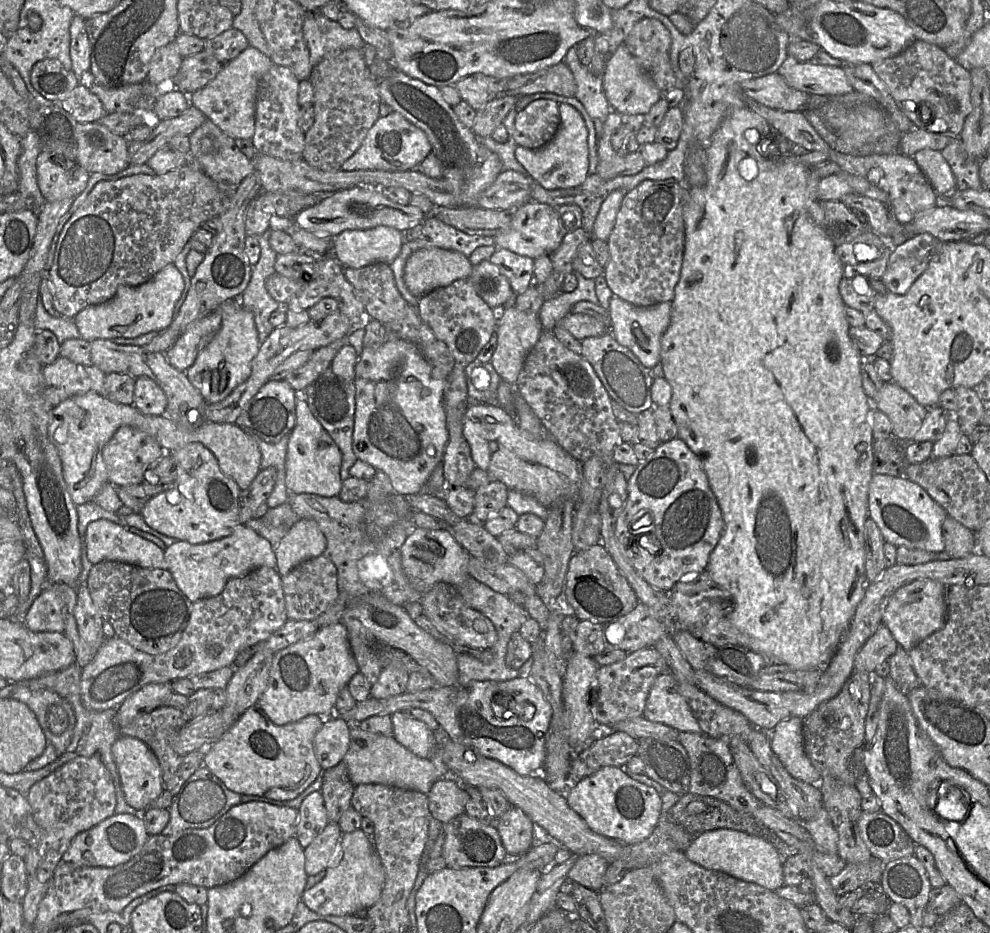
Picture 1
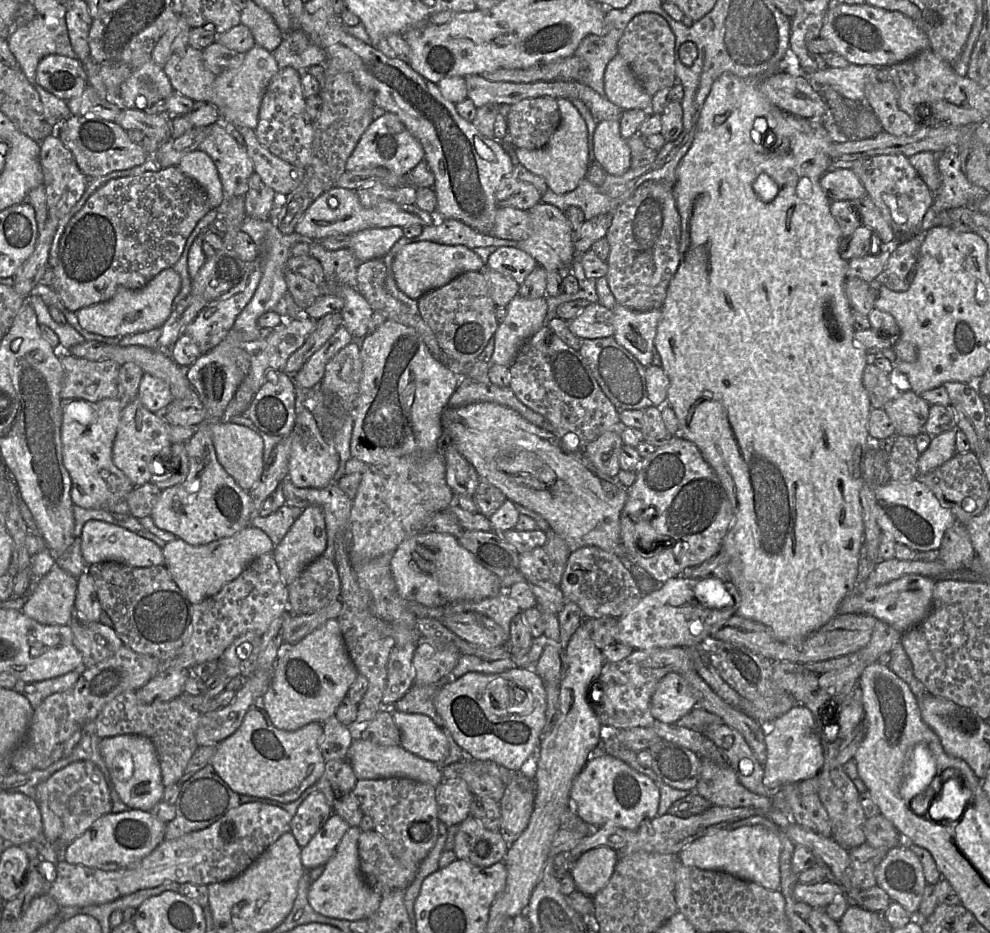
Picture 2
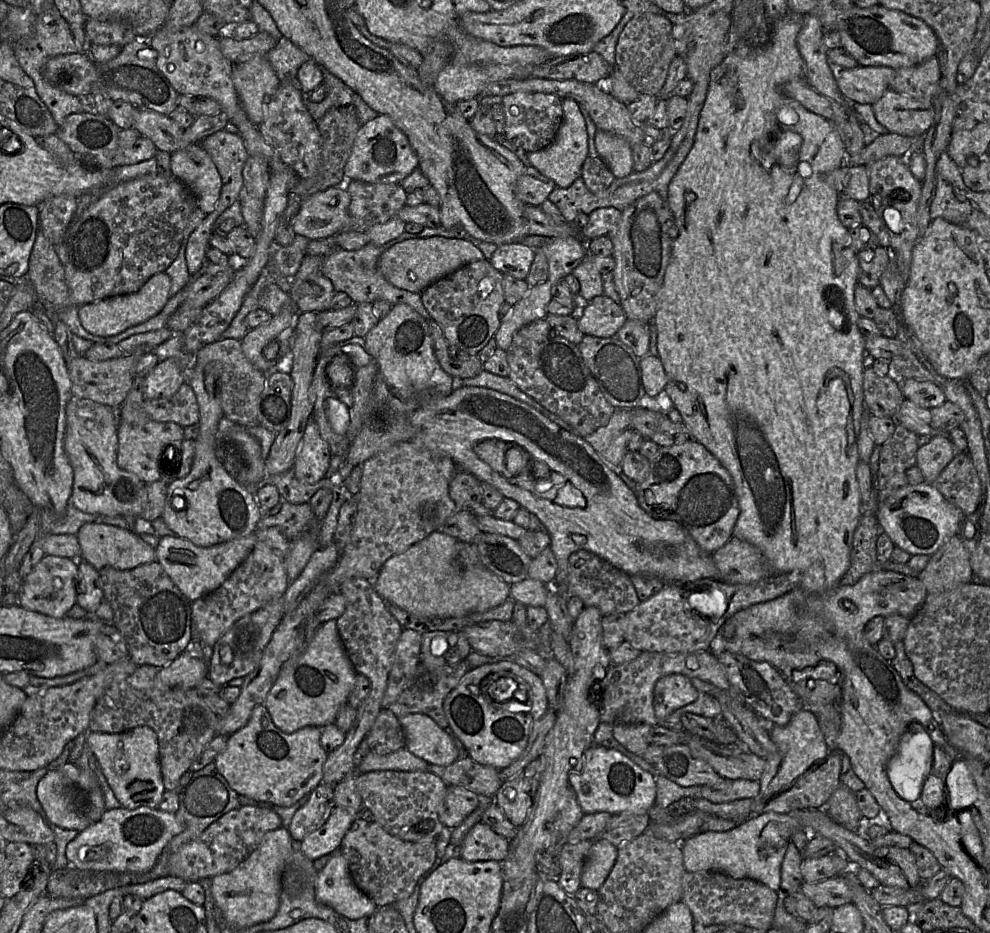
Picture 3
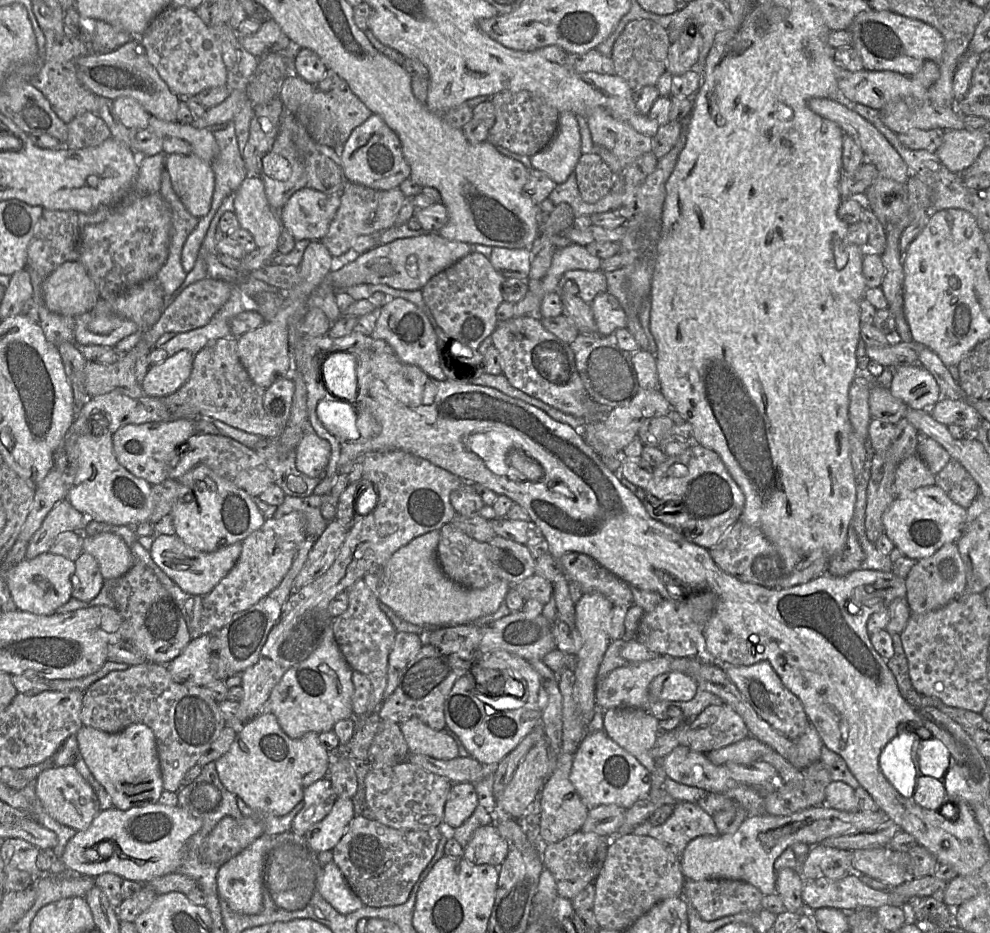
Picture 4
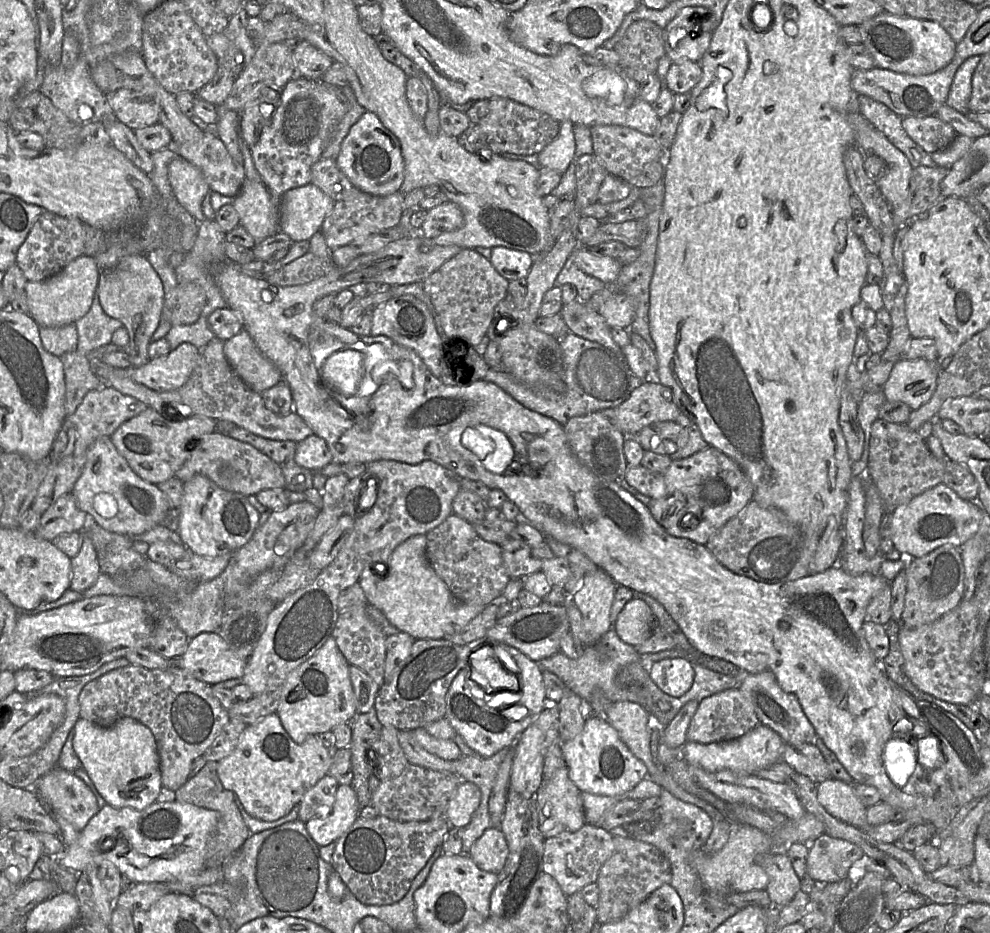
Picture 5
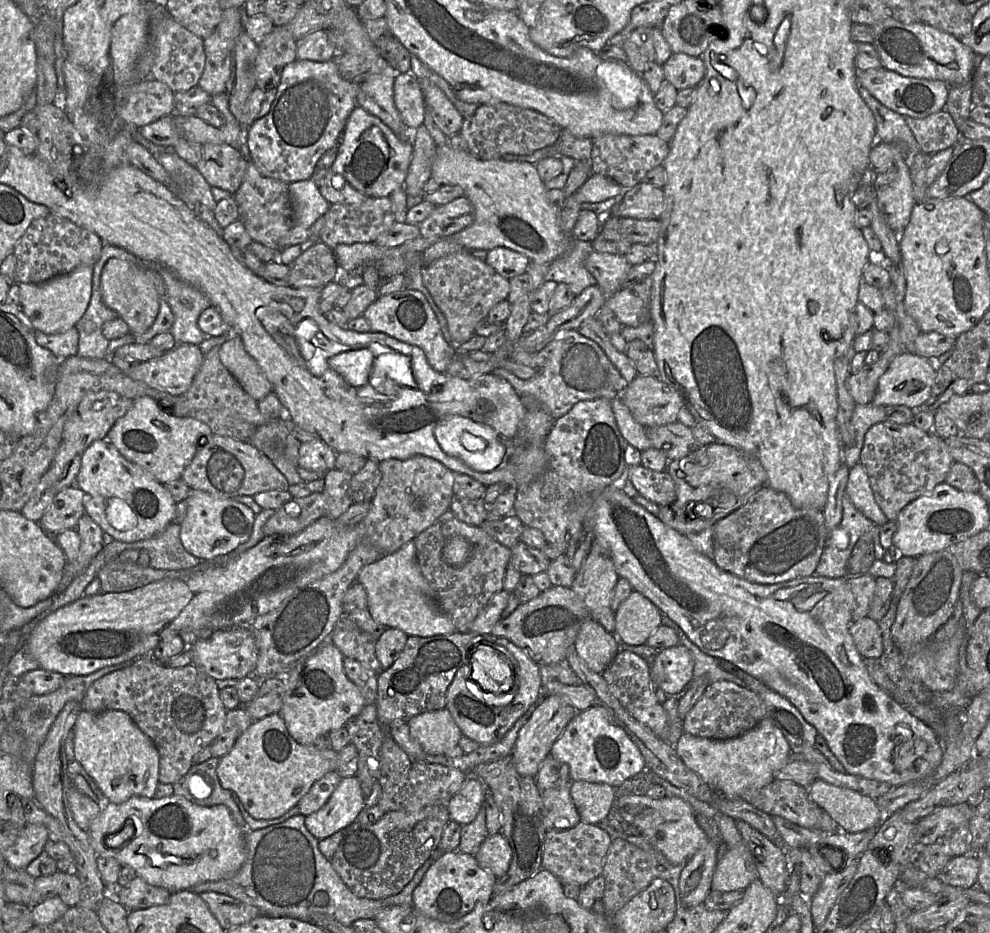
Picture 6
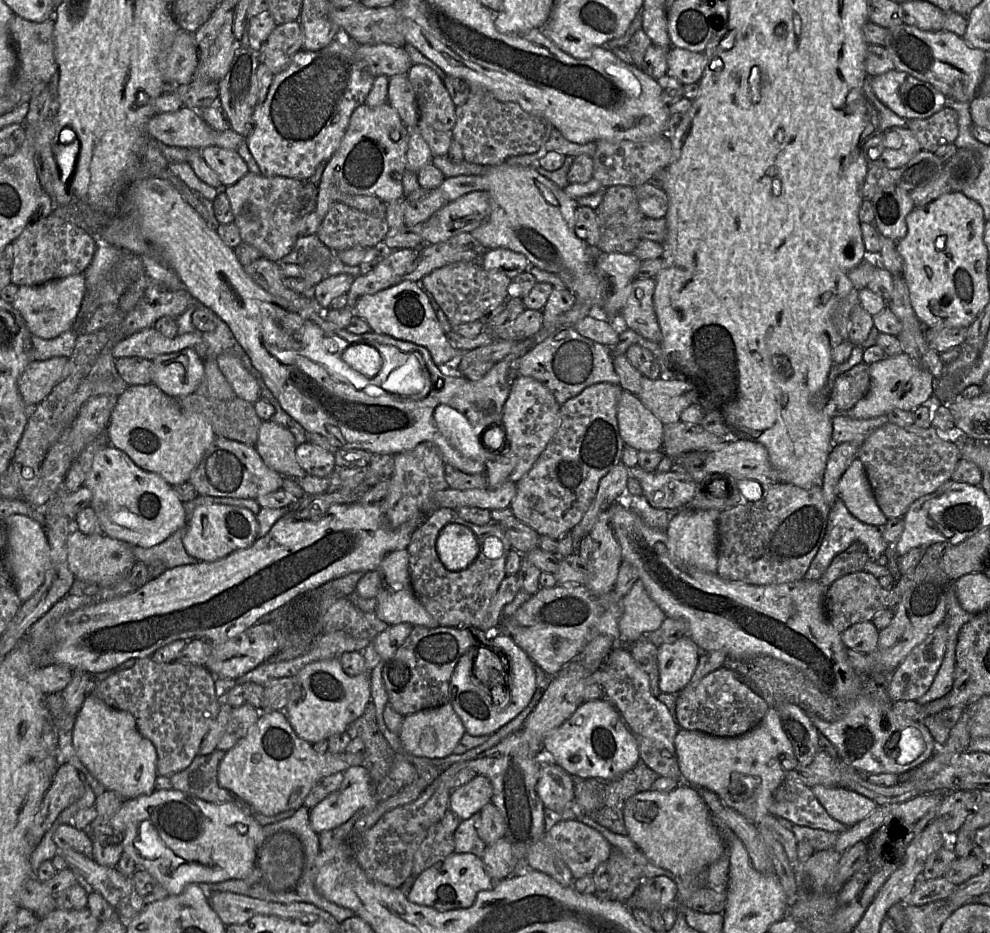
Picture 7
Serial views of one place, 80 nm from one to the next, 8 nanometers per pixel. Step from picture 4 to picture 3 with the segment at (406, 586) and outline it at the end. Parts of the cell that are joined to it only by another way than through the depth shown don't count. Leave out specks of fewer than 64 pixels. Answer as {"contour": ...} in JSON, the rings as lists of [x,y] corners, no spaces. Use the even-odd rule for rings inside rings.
{"contour":[[[434,531],[424,539],[410,546],[406,551],[393,555],[389,558],[377,576],[373,580],[373,587],[375,591],[385,600],[387,603],[391,603],[411,614],[421,617],[439,617],[439,618],[450,618],[450,617],[462,617],[475,612],[484,612],[491,608],[497,607],[503,604],[508,598],[510,598],[510,585],[503,581],[500,577],[492,573],[486,567],[475,567],[472,569],[465,569],[458,565],[456,559],[458,554],[458,543],[459,541],[451,535],[448,535],[442,531]]]}

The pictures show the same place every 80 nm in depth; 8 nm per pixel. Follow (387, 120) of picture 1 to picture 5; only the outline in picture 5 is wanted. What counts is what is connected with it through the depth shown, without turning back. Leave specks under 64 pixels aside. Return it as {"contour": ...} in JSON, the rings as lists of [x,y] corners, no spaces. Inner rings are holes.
{"contour":[[[366,111],[350,128],[342,142],[336,164],[354,187],[372,195],[386,196],[400,191],[404,180],[400,142],[378,116],[370,111]]]}

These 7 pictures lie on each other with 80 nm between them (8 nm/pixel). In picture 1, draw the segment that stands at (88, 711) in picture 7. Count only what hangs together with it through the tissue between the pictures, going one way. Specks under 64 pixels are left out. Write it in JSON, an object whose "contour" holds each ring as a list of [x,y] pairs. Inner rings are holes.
{"contour":[[[120,736],[115,740],[112,745],[112,755],[126,802],[137,811],[145,812],[149,804],[165,789],[161,766],[156,755],[146,743],[129,736]]]}

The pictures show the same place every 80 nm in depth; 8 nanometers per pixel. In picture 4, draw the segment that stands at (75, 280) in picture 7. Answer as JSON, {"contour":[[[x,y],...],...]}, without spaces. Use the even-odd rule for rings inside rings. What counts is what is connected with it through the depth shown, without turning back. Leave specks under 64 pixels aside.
{"contour":[[[77,259],[64,262],[42,284],[43,302],[51,312],[76,317],[98,302],[95,283]]]}

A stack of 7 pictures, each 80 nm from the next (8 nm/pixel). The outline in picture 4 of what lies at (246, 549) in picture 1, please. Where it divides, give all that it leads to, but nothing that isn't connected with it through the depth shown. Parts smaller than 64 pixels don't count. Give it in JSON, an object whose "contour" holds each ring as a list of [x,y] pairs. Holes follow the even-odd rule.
{"contour":[[[159,534],[154,537],[150,556],[183,591],[204,596],[233,568],[242,551],[242,542],[219,548],[213,552],[195,550],[176,535]]]}

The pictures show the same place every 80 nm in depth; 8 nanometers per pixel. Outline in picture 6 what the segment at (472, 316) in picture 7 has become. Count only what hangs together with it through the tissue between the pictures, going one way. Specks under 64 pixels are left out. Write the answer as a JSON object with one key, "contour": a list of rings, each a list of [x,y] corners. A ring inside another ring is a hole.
{"contour":[[[469,250],[447,255],[424,266],[422,281],[446,318],[453,344],[464,343],[475,335],[477,324],[487,317],[494,305],[506,300],[510,290],[508,279]]]}

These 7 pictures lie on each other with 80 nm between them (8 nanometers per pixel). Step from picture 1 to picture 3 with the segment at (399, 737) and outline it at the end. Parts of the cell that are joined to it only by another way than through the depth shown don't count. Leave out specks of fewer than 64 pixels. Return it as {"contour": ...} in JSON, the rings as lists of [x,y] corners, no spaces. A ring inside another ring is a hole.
{"contour":[[[413,713],[398,720],[405,733],[405,748],[429,765],[446,766],[459,759],[453,739],[431,717]]]}

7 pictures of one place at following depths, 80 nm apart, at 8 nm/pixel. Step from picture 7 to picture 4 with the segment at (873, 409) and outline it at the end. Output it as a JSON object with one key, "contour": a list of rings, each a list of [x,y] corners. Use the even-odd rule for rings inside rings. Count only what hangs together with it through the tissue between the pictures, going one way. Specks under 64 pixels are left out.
{"contour":[[[903,363],[898,366],[889,367],[894,367],[894,373],[889,390],[891,391],[893,396],[904,401],[908,408],[910,407],[913,409],[932,409],[940,400],[940,388],[937,381],[930,374],[930,372],[920,363]]]}

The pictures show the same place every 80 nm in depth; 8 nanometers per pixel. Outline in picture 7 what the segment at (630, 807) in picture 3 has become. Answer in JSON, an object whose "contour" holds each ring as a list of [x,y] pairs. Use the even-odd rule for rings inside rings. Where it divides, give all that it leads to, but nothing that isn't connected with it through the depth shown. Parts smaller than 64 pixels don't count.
{"contour":[[[604,698],[583,701],[561,726],[543,740],[546,760],[553,760],[573,778],[610,781],[631,770],[640,760],[635,735]]]}

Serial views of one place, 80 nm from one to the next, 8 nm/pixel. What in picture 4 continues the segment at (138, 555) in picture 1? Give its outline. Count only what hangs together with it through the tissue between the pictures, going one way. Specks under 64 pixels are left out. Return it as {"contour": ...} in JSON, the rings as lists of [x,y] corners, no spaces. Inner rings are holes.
{"contour":[[[102,532],[84,537],[82,549],[97,560],[105,580],[125,574],[135,564],[130,548],[113,533]]]}

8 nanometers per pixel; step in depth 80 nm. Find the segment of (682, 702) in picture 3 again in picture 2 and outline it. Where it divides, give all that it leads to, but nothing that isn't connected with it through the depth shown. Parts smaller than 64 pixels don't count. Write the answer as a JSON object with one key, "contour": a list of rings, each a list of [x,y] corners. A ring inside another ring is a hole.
{"contour":[[[666,674],[657,684],[650,702],[650,712],[656,721],[675,724],[697,706],[693,690],[682,675]]]}

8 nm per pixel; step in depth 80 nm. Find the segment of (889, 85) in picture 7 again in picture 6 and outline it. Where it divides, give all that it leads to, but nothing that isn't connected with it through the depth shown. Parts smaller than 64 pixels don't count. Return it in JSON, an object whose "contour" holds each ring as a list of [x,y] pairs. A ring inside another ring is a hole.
{"contour":[[[882,67],[858,71],[857,82],[882,105],[903,117],[911,118],[925,118],[945,110],[950,89],[949,85],[941,80],[906,77]]]}

